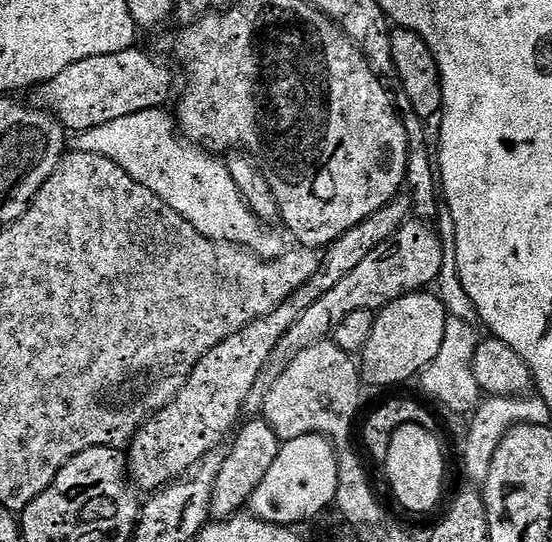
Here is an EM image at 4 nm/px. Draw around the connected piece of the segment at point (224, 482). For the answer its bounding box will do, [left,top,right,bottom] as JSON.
[211,416,282,520]

